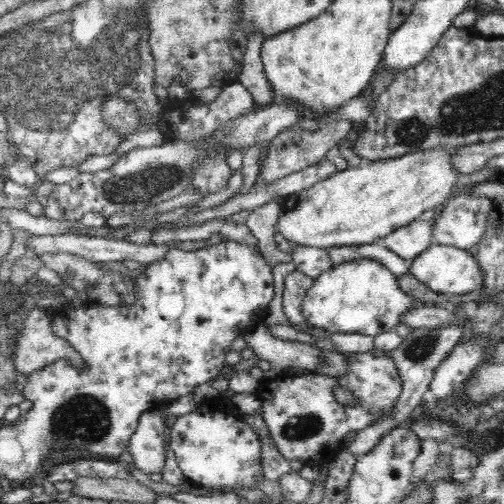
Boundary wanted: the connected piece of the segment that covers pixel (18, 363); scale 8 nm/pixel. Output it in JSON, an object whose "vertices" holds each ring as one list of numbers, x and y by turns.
{"vertices":[[36,305,27,312,27,317,23,318,21,335,18,337,15,355,13,356,13,363,18,374,22,373,27,376,36,369,41,369,62,358,68,360,74,369,85,369,83,357,78,354,78,351,66,339,60,338,52,332,51,322,52,319,47,316,46,310,39,310]]}

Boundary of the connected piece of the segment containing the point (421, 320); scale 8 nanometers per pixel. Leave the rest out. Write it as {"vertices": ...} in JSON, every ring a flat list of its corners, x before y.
{"vertices":[[413,303,406,314,400,316,400,322,416,328,440,328,454,324,456,317,452,315,449,307,436,304]]}

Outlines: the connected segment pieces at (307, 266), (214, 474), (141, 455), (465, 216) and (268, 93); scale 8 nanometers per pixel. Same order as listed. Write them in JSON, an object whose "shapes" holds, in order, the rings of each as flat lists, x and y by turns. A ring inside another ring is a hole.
{"shapes":[[[293,244,290,254,296,270,310,278,317,279,323,272,333,267,330,253,326,249]],[[207,401,202,402,194,412,174,418,170,425,170,444,168,447,176,453,178,467,186,481,196,486,220,488,222,490,241,487,252,489,254,482,262,480,262,443,258,433,245,420,240,420,236,412,214,410]],[[158,408,140,415,138,428,127,450,134,459,136,469,148,476,153,473,162,473,165,466,163,415]],[[468,194,448,199,432,220,434,242,473,251,484,236,493,203,490,198]],[[252,32,247,36,247,50,243,59,243,70,238,81,248,89,255,102,270,105,274,102,273,90,264,73,262,45,264,36]]]}

